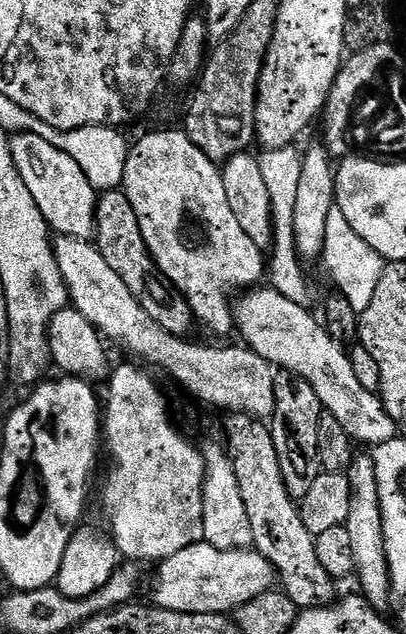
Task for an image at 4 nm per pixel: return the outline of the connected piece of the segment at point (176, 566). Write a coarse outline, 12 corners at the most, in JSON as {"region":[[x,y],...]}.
{"region":[[193,544],[161,561],[153,603],[237,613],[276,584],[254,548]]}

